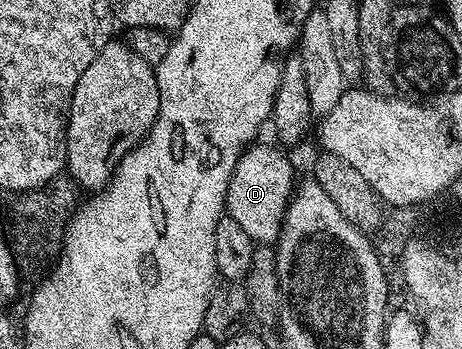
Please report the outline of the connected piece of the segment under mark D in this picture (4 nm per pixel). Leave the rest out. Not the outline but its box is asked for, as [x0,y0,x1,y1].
[226,143,296,247]

